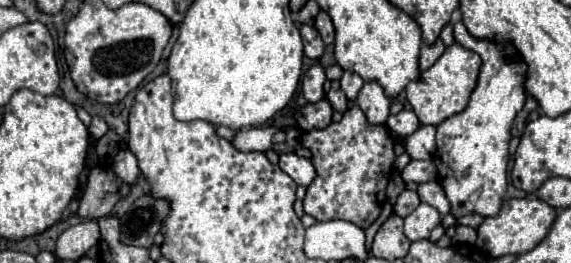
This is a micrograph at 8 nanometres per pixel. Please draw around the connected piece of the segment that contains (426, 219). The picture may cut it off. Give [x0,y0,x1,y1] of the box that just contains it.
[405,204,441,242]

